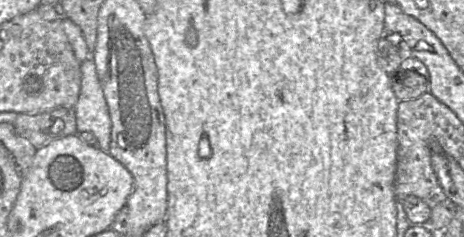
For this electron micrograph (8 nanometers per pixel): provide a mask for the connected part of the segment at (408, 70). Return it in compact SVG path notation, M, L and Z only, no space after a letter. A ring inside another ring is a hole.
M410 57L403 60L398 70L390 77L391 87L399 101L414 99L428 92L428 69L416 58Z

